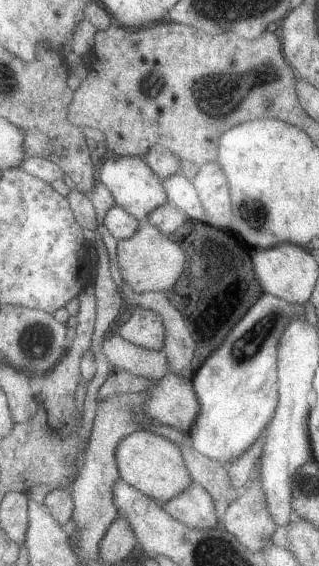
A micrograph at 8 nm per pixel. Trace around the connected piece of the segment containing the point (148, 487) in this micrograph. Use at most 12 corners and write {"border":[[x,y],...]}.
{"border":[[154,429],[118,447],[122,479],[162,505],[194,485],[182,447]]}

